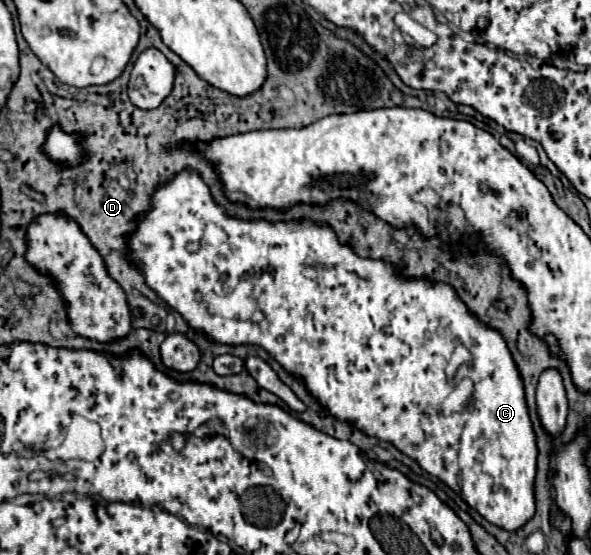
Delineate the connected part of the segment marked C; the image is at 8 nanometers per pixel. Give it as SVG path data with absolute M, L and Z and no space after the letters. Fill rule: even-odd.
M180 172L164 188L160 188L160 190L154 192L154 208L152 208L152 212L148 216L144 216L138 222L138 230L136 230L136 234L130 240L128 260L134 262L142 270L142 274L146 278L146 284L152 290L156 290L158 296L164 302L168 302L176 312L180 312L194 330L204 332L214 342L222 342L222 344L256 344L256 346L264 348L290 374L304 378L308 392L314 392L314 396L326 406L326 410L332 416L336 416L338 420L350 420L360 430L364 430L366 434L376 436L380 440L392 442L400 452L404 452L406 456L414 458L428 474L432 474L432 476L440 478L442 482L446 482L456 494L460 494L488 522L492 522L492 524L496 524L496 526L500 526L504 530L518 530L520 526L524 526L534 516L534 476L536 476L536 454L538 454L538 450L536 450L536 436L534 436L534 430L532 430L532 424L530 424L530 416L528 416L528 408L526 408L526 400L524 400L524 386L522 386L520 372L518 372L518 368L516 368L516 364L512 360L512 354L510 354L504 338L496 330L490 330L484 324L478 324L478 320L466 310L464 302L458 300L458 296L452 290L452 286L446 286L446 284L430 284L426 280L416 280L416 278L404 278L394 264L386 264L382 260L366 260L366 258L360 258L360 256L354 254L354 250L350 246L342 246L338 242L334 230L328 228L328 226L322 228L322 226L316 226L312 222L276 222L276 224L270 224L270 222L264 222L264 220L258 220L258 222L242 222L242 220L230 218L230 216L226 216L222 212L222 208L218 208L214 204L208 186L194 172ZM208 222L214 222L216 226L220 226L228 234L228 240L224 244L220 244L220 246L200 244L200 248L196 252L188 252L186 246L190 242L200 242L202 240L204 228L206 228ZM222 274L226 274L228 282L220 282ZM238 280L250 280L252 282L252 286L254 286L252 296L258 300L260 310L254 312L248 320L238 320L238 318L226 320L226 318L222 318L218 314L210 314L208 300L206 300L208 290L220 290L218 296L224 296L224 292L226 294L232 292L232 288L236 286ZM458 344L464 344L470 350L472 360L466 362L466 364L462 364L458 368L454 380L450 382L446 378L446 366L448 366L448 360L450 360L450 356L452 356L452 352L454 352L454 348ZM464 376L468 376L474 382L474 394L468 398L466 406L460 412L454 412L450 416L444 416L442 414L442 402L444 402L444 398L454 390L454 386Z

